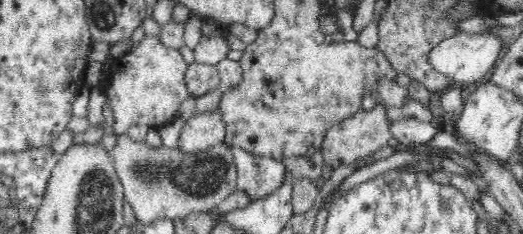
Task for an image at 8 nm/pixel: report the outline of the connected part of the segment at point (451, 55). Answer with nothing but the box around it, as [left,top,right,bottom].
[429,32,502,86]

